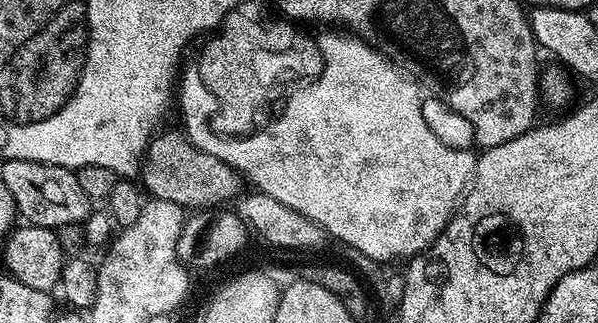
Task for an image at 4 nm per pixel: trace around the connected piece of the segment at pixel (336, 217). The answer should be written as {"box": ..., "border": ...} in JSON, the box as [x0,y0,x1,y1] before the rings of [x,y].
{"box":[177,30,476,261],"border":[[[323,30],[320,32],[323,33],[317,36],[317,43],[323,55],[321,74],[316,76],[314,80],[296,87],[286,97],[278,115],[268,120],[263,127],[250,132],[248,136],[223,136],[211,127],[209,110],[215,108],[215,95],[207,89],[207,83],[203,81],[202,71],[198,67],[184,67],[177,80],[177,104],[179,100],[179,112],[183,115],[182,131],[193,146],[197,146],[205,154],[213,154],[213,158],[221,158],[221,162],[225,162],[225,166],[229,166],[233,171],[239,173],[254,191],[264,192],[269,198],[277,198],[277,202],[281,202],[281,206],[289,206],[289,210],[297,210],[297,214],[305,214],[305,218],[309,218],[326,235],[328,232],[333,239],[348,244],[353,251],[360,252],[361,255],[368,256],[371,260],[410,261],[412,256],[418,256],[438,238],[441,230],[445,230],[445,226],[455,215],[455,209],[459,207],[471,183],[471,177],[475,174],[476,153],[474,151],[471,153],[467,148],[454,148],[453,145],[446,144],[427,125],[427,116],[423,113],[423,100],[419,97],[420,89],[417,87],[416,81],[412,80],[402,68],[397,67],[393,61],[388,60],[371,45],[366,44],[361,37],[346,30]]]}

